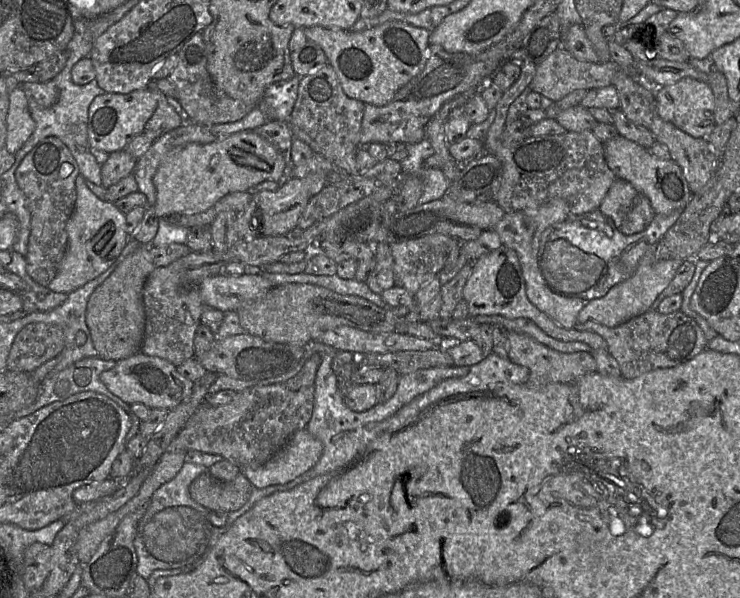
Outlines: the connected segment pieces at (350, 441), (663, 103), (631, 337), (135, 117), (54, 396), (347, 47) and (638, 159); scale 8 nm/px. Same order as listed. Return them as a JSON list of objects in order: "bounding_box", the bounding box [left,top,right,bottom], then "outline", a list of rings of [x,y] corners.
[{"bounding_box":[207,341,529,528],"outline":[[[319,341],[309,342],[304,347],[304,355],[298,364],[289,372],[263,380],[261,382],[247,382],[231,378],[226,375],[218,375],[217,379],[209,387],[207,395],[222,390],[240,392],[254,385],[269,385],[287,381],[297,375],[305,363],[311,357],[312,352],[321,354],[321,364],[315,377],[314,410],[312,417],[306,426],[308,432],[323,444],[323,453],[319,461],[310,470],[298,476],[294,480],[281,484],[271,485],[265,488],[252,486],[252,494],[248,501],[238,510],[228,513],[226,526],[229,528],[240,516],[250,510],[259,500],[276,492],[289,491],[317,476],[327,474],[349,464],[370,442],[386,432],[394,432],[407,425],[421,412],[431,405],[453,398],[459,395],[501,389],[512,384],[524,384],[529,377],[529,369],[517,365],[509,358],[502,358],[495,353],[490,353],[481,362],[471,366],[441,366],[426,368],[405,374],[400,377],[398,387],[394,395],[384,403],[378,403],[365,412],[351,411],[344,402],[344,397],[338,387],[337,378],[332,370],[332,361],[338,350]]]},{"bounding_box":[655,77,716,139],"outline":[[[686,77],[674,84],[656,88],[655,101],[656,112],[664,121],[694,138],[706,139],[716,125],[713,93],[707,83]]]},{"bounding_box":[574,310,709,379],"outline":[[[649,310],[616,327],[588,321],[577,323],[574,329],[600,335],[607,342],[608,352],[616,359],[622,377],[626,379],[637,378],[658,368],[672,368],[683,364],[705,350],[709,342],[695,320],[681,310],[670,314]]]},{"bounding_box":[87,87,160,153],"outline":[[[149,87],[128,94],[104,93],[96,96],[88,110],[87,134],[90,147],[107,153],[123,150],[137,135],[144,132],[147,121],[153,115],[160,91]]]},{"bounding_box":[13,357,140,445],"outline":[[[89,357],[81,359],[66,369],[60,371],[58,374],[56,374],[51,379],[44,378],[41,383],[44,383],[43,386],[40,388],[40,393],[36,399],[36,401],[29,407],[17,412],[13,420],[18,420],[23,417],[26,417],[28,415],[31,415],[35,411],[39,410],[40,408],[49,405],[56,401],[62,401],[70,397],[71,395],[81,393],[81,392],[97,392],[99,394],[102,394],[112,400],[114,403],[116,403],[125,413],[127,413],[131,424],[131,427],[125,437],[125,445],[138,433],[140,420],[130,411],[130,405],[123,402],[120,398],[113,395],[109,390],[106,388],[106,386],[101,382],[100,380],[100,374],[104,371],[108,371],[112,369],[115,366],[116,361],[113,360],[102,360],[99,357]]]},{"bounding_box":[302,20,431,106],"outline":[[[390,20],[361,32],[330,29],[321,26],[302,29],[308,41],[315,42],[324,50],[328,63],[336,72],[344,93],[364,104],[383,106],[389,103],[400,88],[423,71],[428,60],[431,31],[399,20]]]},{"bounding_box":[603,134,692,215],"outline":[[[619,134],[603,143],[603,149],[606,164],[616,178],[628,181],[637,191],[646,196],[656,215],[669,215],[688,205],[692,193],[680,166],[672,159],[661,160],[655,157],[650,149]]]}]

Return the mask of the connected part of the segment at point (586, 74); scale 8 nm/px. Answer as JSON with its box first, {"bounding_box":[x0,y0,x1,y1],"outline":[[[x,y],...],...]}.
{"bounding_box":[530,47,619,102],"outline":[[[559,47],[542,63],[537,65],[530,88],[541,96],[557,102],[575,90],[584,89],[588,91],[610,86],[612,78],[618,69],[619,66],[613,61],[608,63],[581,62],[566,49]]]}

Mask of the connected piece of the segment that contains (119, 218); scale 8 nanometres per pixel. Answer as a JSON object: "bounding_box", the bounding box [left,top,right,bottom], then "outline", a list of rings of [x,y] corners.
{"bounding_box":[48,174,129,294],"outline":[[[80,174],[76,178],[76,202],[66,226],[67,249],[48,285],[52,292],[69,294],[104,273],[115,262],[129,239],[126,232],[126,215],[115,203],[99,199],[85,181]]]}

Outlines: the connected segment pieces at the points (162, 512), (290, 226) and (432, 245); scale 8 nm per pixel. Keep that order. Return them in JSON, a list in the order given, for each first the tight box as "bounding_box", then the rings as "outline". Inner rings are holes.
[{"bounding_box":[134,462,215,580],"outline":[[[184,462],[178,474],[153,493],[146,512],[138,523],[134,540],[138,557],[137,575],[147,580],[155,570],[177,569],[192,564],[198,565],[207,556],[215,543],[213,525],[209,519],[210,510],[196,503],[189,494],[192,481],[206,471],[208,471],[208,468],[203,465]]]},{"bounding_box":[236,177,311,238],"outline":[[[287,177],[276,191],[253,193],[246,208],[237,213],[236,231],[241,238],[285,235],[297,227],[298,220],[311,195],[305,183],[295,177]]]},{"bounding_box":[391,234,460,296],"outline":[[[431,234],[407,242],[391,244],[395,285],[406,289],[414,296],[425,283],[437,277],[445,266],[450,250],[460,244],[457,239],[443,234]]]}]

